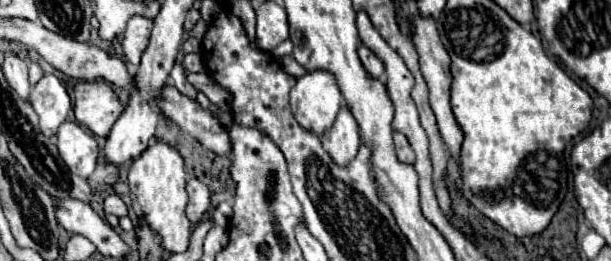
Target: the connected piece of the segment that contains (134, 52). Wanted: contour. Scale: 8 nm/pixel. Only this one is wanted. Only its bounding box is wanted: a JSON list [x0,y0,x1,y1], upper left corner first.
[123,16,153,66]

